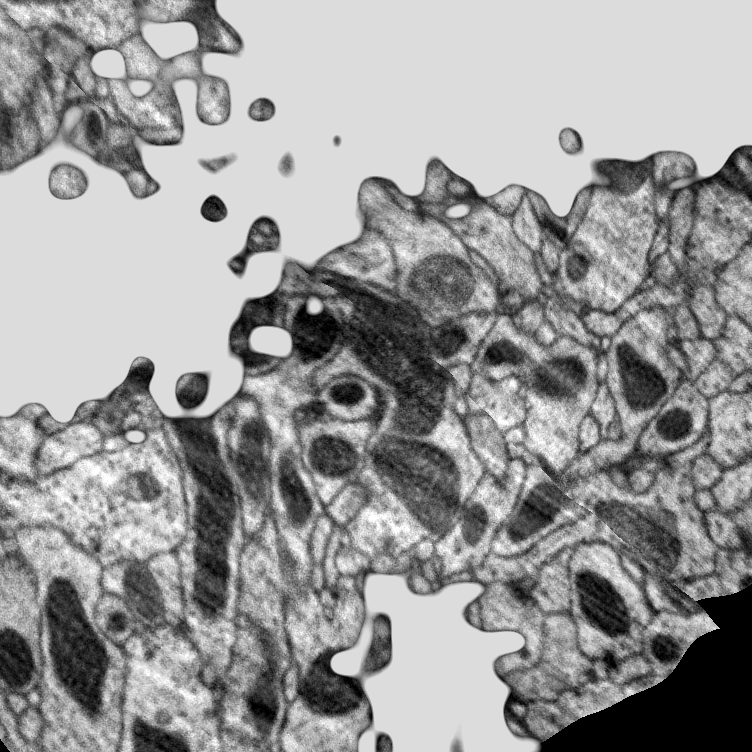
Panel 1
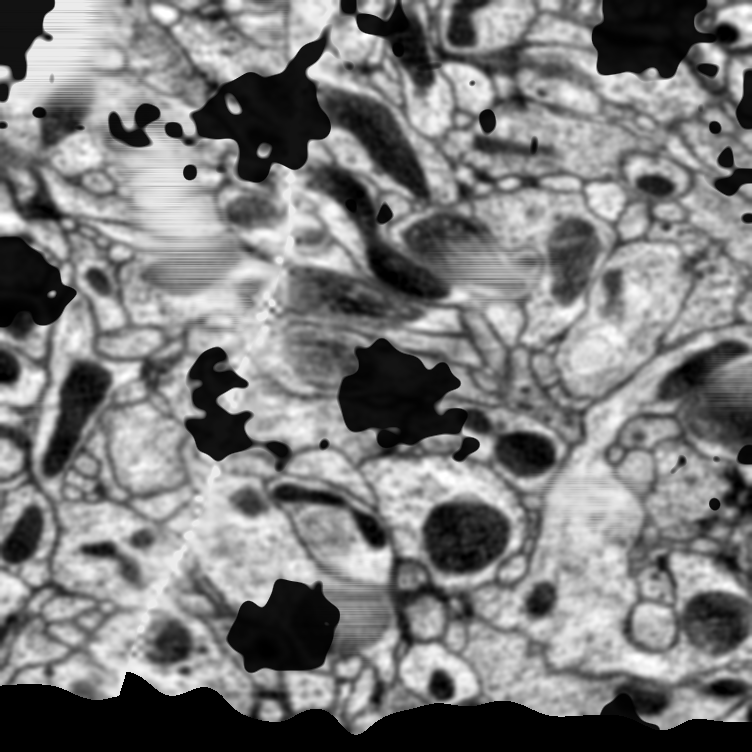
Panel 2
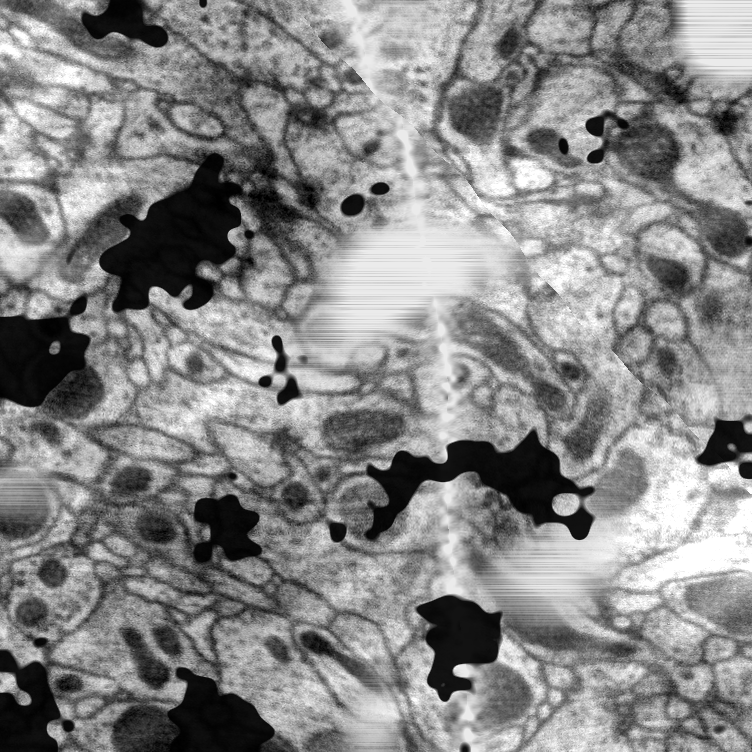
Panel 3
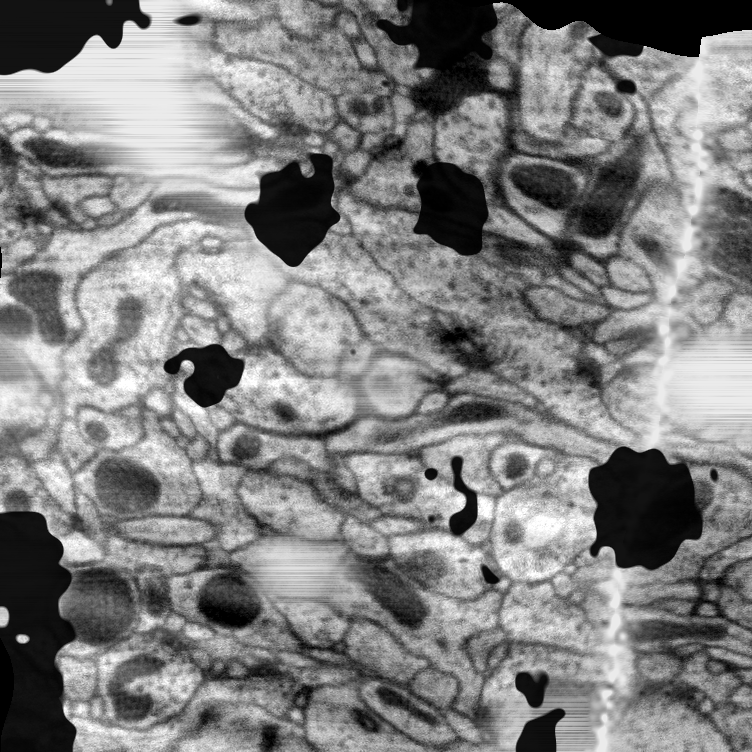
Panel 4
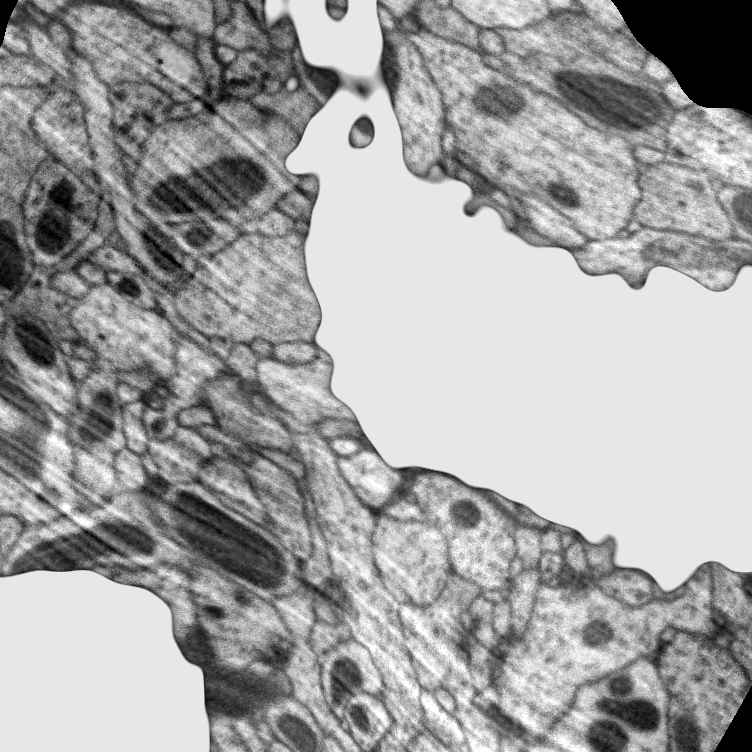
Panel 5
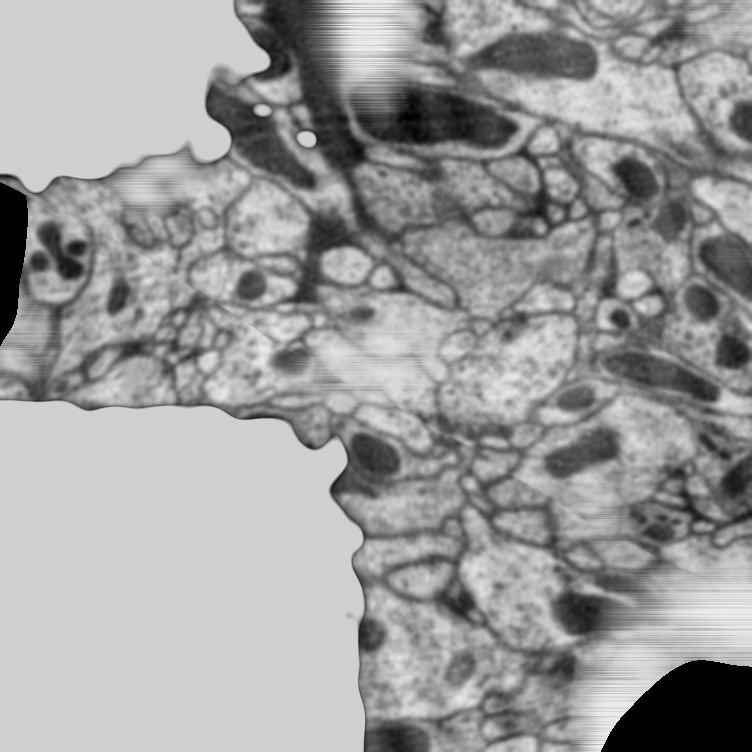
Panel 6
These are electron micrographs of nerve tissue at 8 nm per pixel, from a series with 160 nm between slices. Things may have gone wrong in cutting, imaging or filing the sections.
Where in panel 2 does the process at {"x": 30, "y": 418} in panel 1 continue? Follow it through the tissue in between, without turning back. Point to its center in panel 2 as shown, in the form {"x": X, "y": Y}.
{"x": 480, "y": 20}

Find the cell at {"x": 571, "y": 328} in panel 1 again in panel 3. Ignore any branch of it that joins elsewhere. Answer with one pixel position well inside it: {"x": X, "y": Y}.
{"x": 146, "y": 586}

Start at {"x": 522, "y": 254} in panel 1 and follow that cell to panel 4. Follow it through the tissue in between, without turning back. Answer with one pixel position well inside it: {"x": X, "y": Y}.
{"x": 425, "y": 624}

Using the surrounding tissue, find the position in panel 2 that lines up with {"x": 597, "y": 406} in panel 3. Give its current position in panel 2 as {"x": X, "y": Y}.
{"x": 568, "y": 271}

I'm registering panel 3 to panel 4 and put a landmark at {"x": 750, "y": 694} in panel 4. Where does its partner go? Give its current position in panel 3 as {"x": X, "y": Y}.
{"x": 664, "y": 720}

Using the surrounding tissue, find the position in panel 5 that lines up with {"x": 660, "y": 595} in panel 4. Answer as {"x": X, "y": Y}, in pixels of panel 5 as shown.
{"x": 258, "y": 101}

